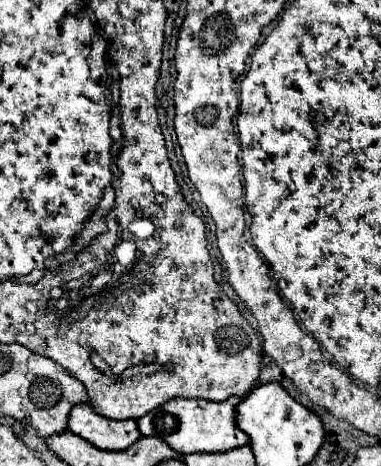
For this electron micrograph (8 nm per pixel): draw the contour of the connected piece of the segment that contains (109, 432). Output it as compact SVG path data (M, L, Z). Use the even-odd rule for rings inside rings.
M76 404L70 410L68 430L100 450L124 450L140 438L134 420L104 418L90 404Z

